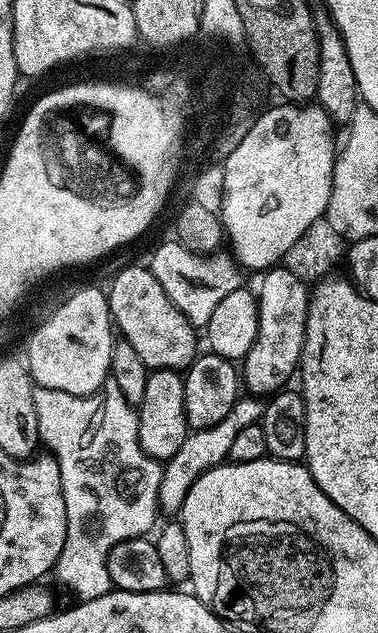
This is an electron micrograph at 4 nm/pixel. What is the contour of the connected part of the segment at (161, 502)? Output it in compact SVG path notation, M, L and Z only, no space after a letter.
M241 396L231 408L231 412L227 412L227 416L223 416L223 420L219 420L219 424L211 424L211 428L190 432L183 440L183 445L179 447L179 452L175 452L175 456L171 456L169 461L164 463L161 471L161 483L159 484L159 496L157 497L158 507L164 513L166 510L169 516L176 515L181 509L191 484L199 476L203 476L203 472L213 466L220 466L222 462L226 461L231 452L231 443L235 441L235 436L239 436L239 431L242 428L258 425L264 411L265 402L260 397Z

